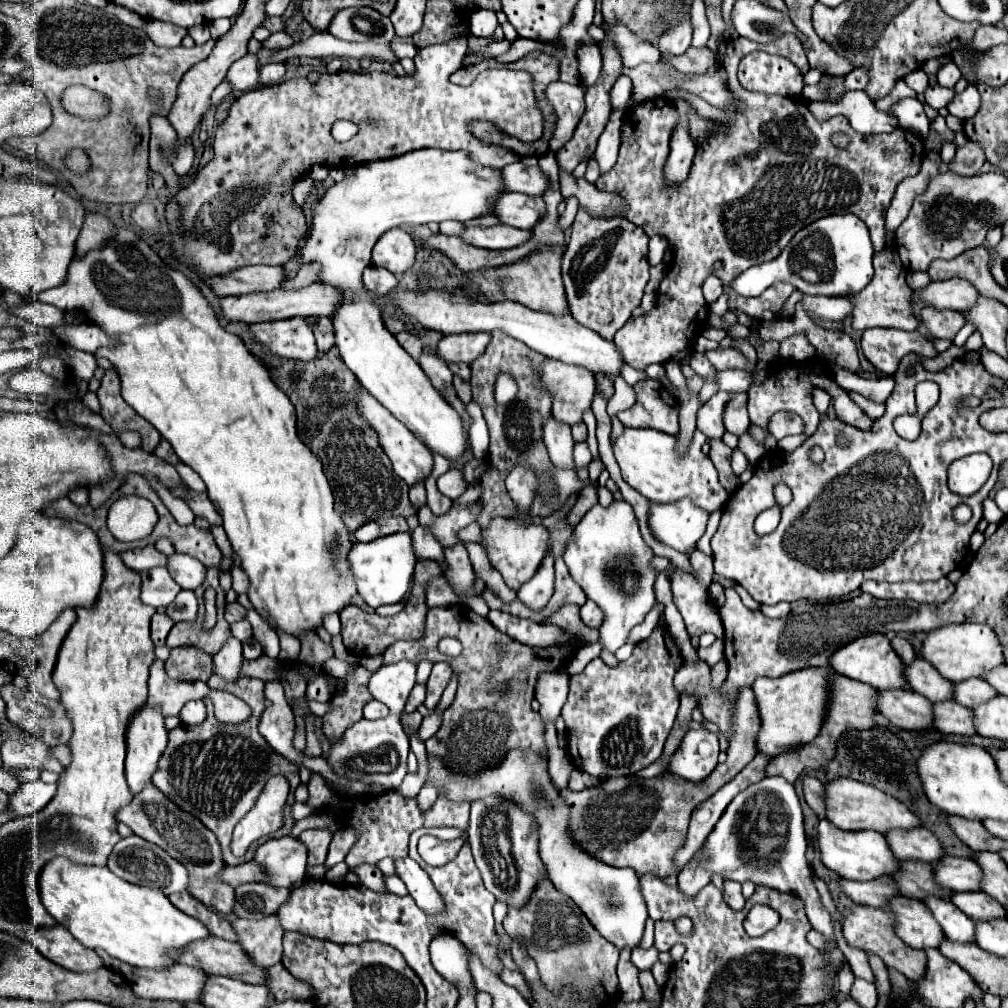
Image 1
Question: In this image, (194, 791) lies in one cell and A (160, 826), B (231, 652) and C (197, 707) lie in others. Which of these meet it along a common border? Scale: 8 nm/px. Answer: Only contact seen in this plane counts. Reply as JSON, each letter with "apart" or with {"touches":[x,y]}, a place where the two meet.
{"A":{"touches":[194,816]},"B":{"touches":[225,679]},"C":{"touches":[203,720]}}

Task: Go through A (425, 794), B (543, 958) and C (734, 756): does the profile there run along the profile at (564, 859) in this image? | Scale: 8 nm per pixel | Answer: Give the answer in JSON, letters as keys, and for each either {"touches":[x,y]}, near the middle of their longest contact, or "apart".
{"A":{"touches":[436,785]},"B":{"touches":[583,913]},"C":{"touches":[582,849]}}

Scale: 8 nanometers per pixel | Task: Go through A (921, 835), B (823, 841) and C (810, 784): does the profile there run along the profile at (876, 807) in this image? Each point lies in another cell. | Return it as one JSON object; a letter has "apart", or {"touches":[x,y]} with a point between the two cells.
{"A":{"touches":[901,828]},"B":{"touches":[852,830]},"C":{"touches":[822,802]}}

